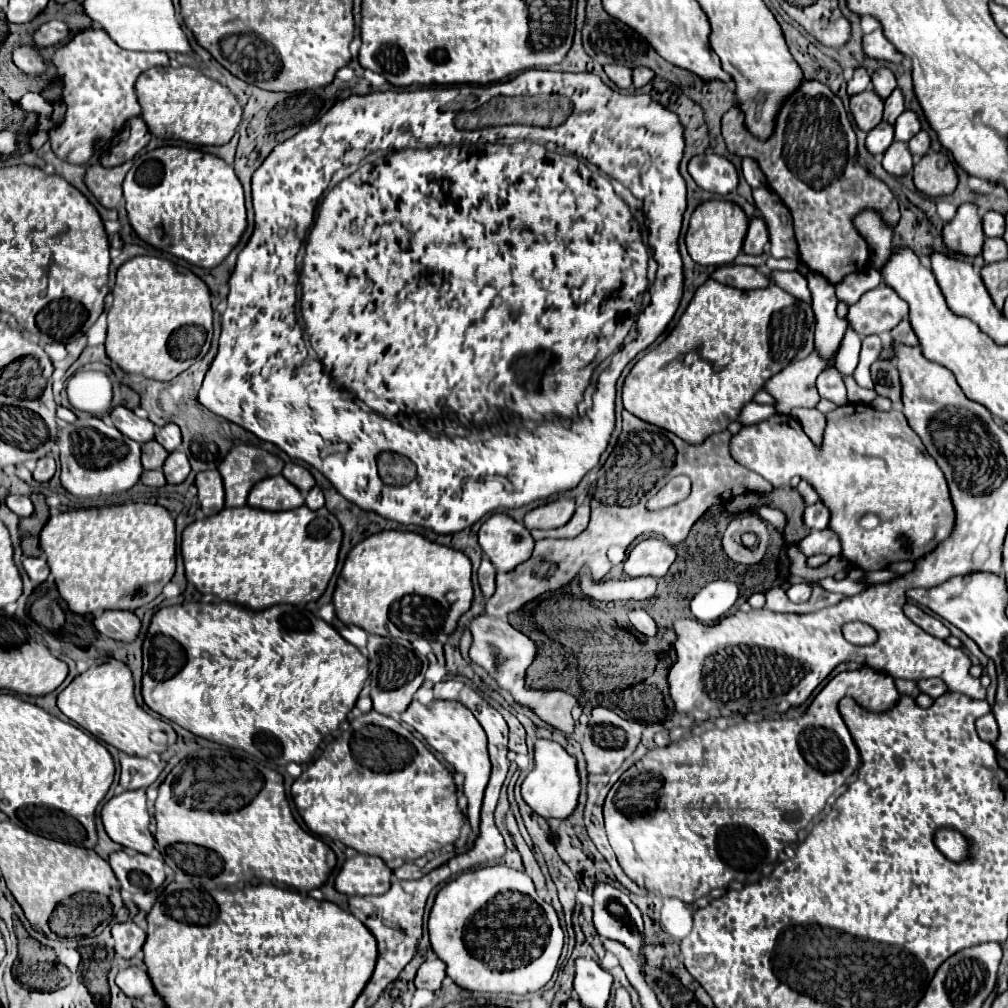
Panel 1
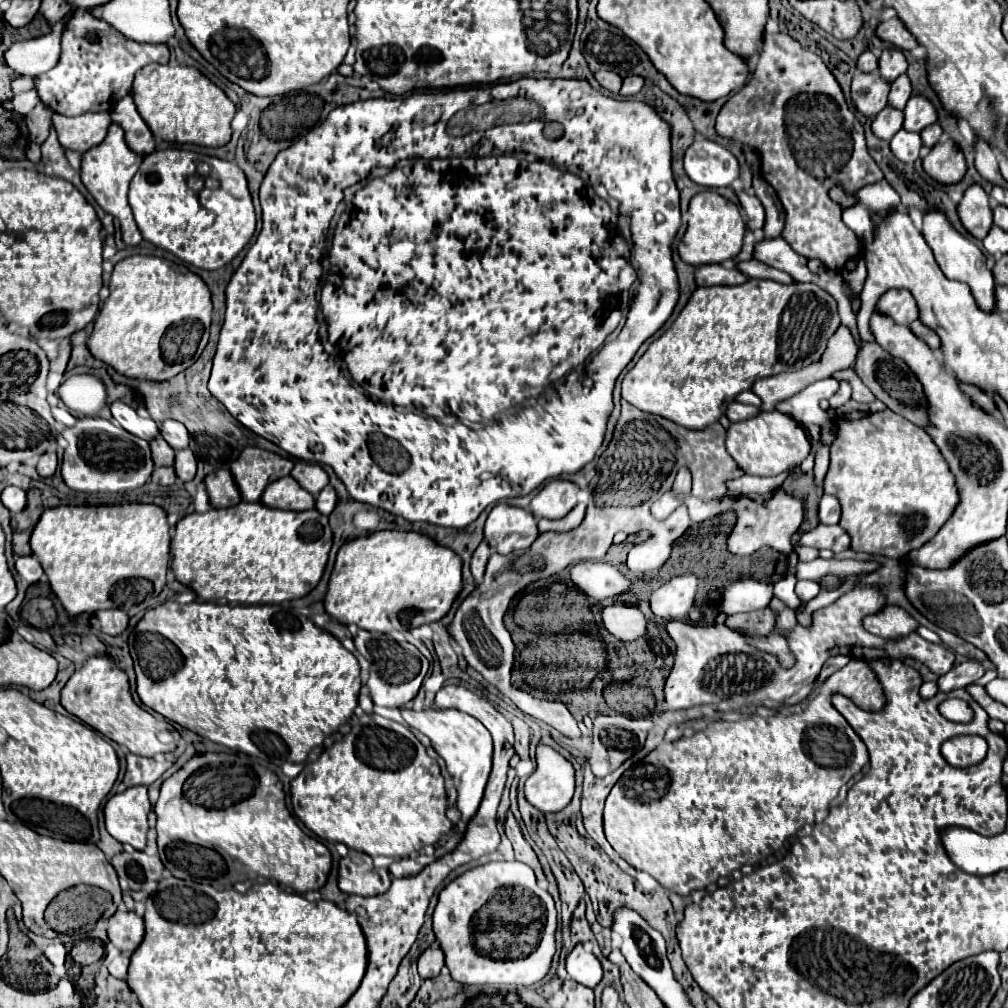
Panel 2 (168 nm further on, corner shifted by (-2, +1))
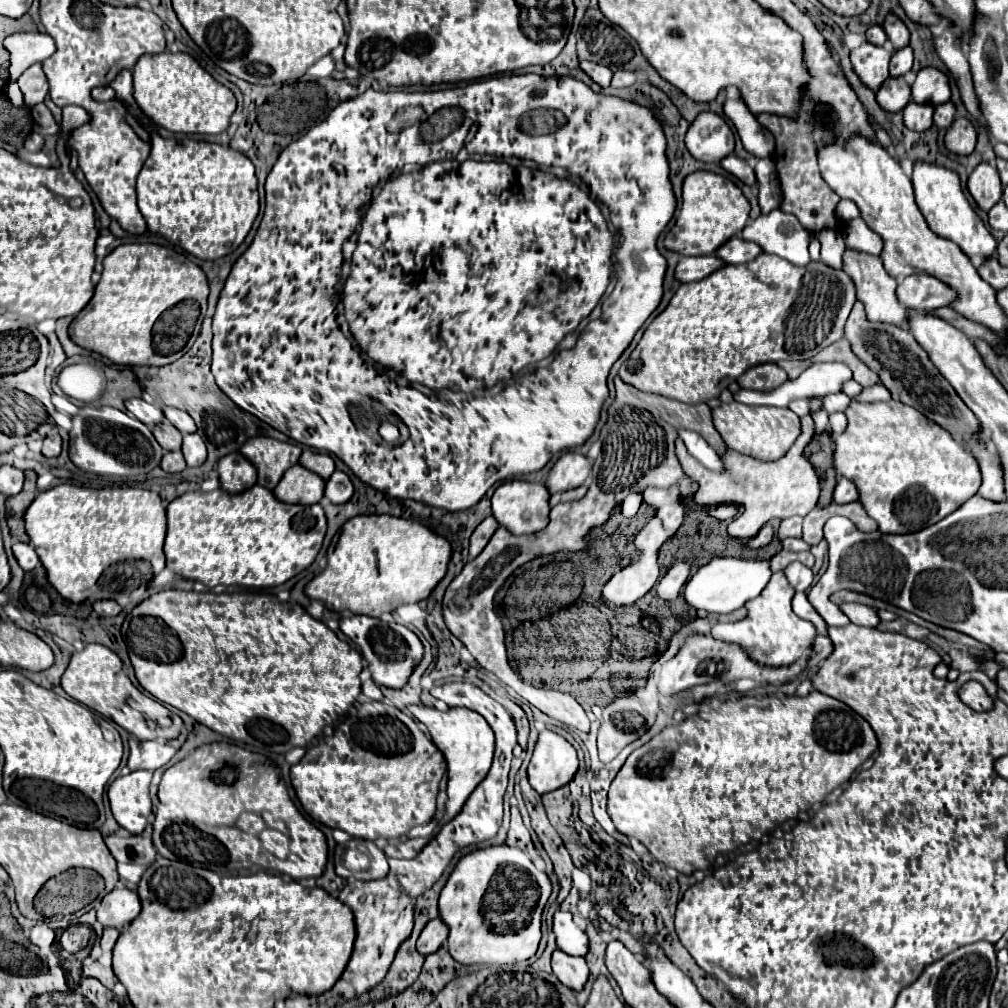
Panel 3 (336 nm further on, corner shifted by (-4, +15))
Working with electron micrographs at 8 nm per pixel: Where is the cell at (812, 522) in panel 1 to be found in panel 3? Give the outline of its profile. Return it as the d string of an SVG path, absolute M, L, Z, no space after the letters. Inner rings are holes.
M842 477L836 485L836 491L834 491L834 501L836 503L852 503L858 499L858 489L852 481L848 481L846 477Z

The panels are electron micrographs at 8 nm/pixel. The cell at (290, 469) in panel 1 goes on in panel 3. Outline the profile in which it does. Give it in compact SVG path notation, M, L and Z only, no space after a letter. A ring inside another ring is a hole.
M304 449L302 457L300 457L300 465L314 471L314 473L318 473L326 481L334 473L334 459L328 453L316 453L316 451Z

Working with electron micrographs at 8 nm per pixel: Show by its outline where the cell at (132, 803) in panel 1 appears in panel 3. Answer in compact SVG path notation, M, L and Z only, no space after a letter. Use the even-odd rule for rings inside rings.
M132 771L126 777L118 777L108 789L108 799L114 819L128 833L140 835L146 827L146 819L152 811L150 791L148 791L150 781L152 773Z

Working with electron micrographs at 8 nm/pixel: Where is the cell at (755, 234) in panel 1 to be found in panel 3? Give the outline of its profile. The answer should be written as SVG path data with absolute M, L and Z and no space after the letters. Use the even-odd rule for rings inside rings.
M728 155L728 157L724 157L724 159L720 161L720 165L722 165L728 173L732 173L734 177L738 177L740 181L744 181L744 183L748 183L748 185L754 185L754 183L756 183L754 169L752 169L744 159L740 159L740 157L736 157L736 155Z

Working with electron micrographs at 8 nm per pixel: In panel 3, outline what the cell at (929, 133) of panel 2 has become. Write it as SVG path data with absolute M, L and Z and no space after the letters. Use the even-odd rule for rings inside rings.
M952 101L942 103L942 105L936 105L936 109L934 109L934 123L936 123L940 129L946 129L946 127L952 125L954 115L956 115L956 107L954 107Z

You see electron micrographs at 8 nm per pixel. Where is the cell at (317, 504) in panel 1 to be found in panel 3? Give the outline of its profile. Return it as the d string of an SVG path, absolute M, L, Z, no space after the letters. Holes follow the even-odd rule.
M334 471L326 483L326 497L332 503L346 503L352 497L352 493L354 493L354 485L350 477L342 471Z

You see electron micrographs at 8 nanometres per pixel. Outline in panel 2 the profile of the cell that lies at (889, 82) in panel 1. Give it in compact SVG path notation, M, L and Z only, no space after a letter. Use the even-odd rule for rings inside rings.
M884 51L880 55L880 63L878 63L878 69L880 69L880 75L892 83L896 77L900 77L904 71L906 71L906 59L902 55L902 51Z

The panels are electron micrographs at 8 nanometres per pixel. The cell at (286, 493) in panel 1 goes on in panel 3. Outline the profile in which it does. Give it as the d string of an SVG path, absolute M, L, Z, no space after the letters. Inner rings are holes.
M294 465L286 471L278 487L274 489L274 495L286 503L298 503L298 505L314 505L320 503L324 497L326 481L304 469L302 465Z

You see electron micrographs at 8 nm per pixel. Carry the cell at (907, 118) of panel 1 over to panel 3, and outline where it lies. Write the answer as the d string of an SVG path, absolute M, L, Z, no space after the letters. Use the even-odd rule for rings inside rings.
M924 67L918 71L912 83L914 101L934 101L934 105L946 103L950 99L950 81L946 73L936 67Z

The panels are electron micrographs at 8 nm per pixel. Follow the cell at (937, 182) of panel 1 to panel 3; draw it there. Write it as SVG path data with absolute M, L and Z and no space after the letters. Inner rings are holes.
M960 117L952 123L952 127L948 129L946 133L946 147L954 153L960 153L960 155L968 155L974 151L976 147L976 129L972 125L972 121Z

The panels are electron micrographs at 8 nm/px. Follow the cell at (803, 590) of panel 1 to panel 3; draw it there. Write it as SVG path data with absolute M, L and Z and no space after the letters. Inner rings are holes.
M798 561L790 563L790 565L784 569L784 573L786 573L788 583L790 583L796 591L806 591L806 589L810 587L812 579L814 579L812 569L808 569L806 565L802 565L802 563L798 563Z

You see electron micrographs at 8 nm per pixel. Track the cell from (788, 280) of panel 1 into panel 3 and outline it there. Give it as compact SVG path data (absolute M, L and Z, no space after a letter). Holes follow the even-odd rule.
M732 237L730 241L726 241L726 245L722 245L722 249L716 249L714 255L722 259L726 265L734 265L734 263L748 263L760 253L762 249L758 249L758 245L742 241L740 237Z

